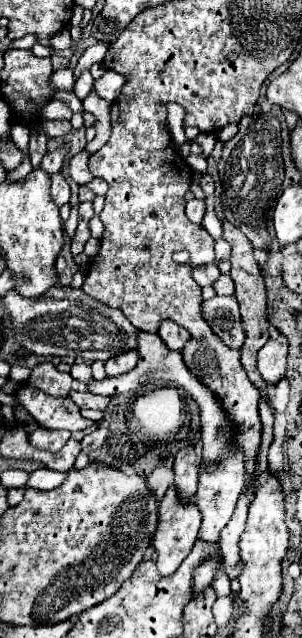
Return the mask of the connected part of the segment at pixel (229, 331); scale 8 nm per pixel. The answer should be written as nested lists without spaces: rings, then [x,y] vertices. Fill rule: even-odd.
[[[214,296],[204,300],[204,320],[230,348],[240,348],[244,344],[244,328],[240,322],[240,308],[234,296]]]

